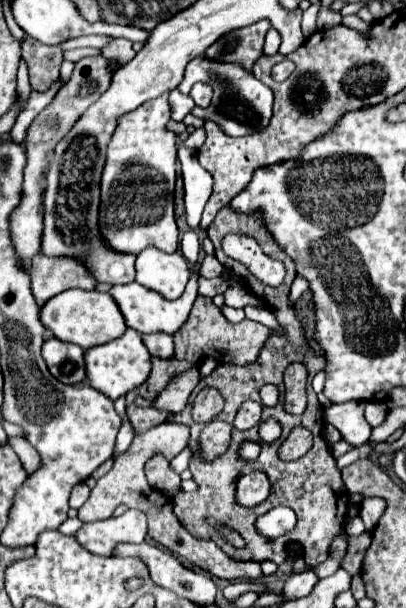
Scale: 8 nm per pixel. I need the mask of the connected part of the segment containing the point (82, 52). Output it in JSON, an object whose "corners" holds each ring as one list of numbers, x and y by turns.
{"corners":[[85,47,85,48,73,49,73,50,66,50,63,52,63,57,64,57,64,60,68,60,76,63,84,57,96,56,100,54,101,54,100,49]]}

